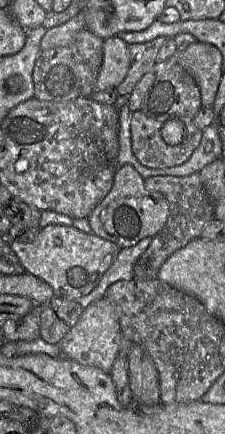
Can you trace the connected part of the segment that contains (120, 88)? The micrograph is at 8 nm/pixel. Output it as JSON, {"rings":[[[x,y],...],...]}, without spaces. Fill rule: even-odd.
{"rings":[[[168,38],[129,44],[131,65],[125,79],[115,88],[118,96],[129,96],[141,78],[157,63],[158,53]]]}

